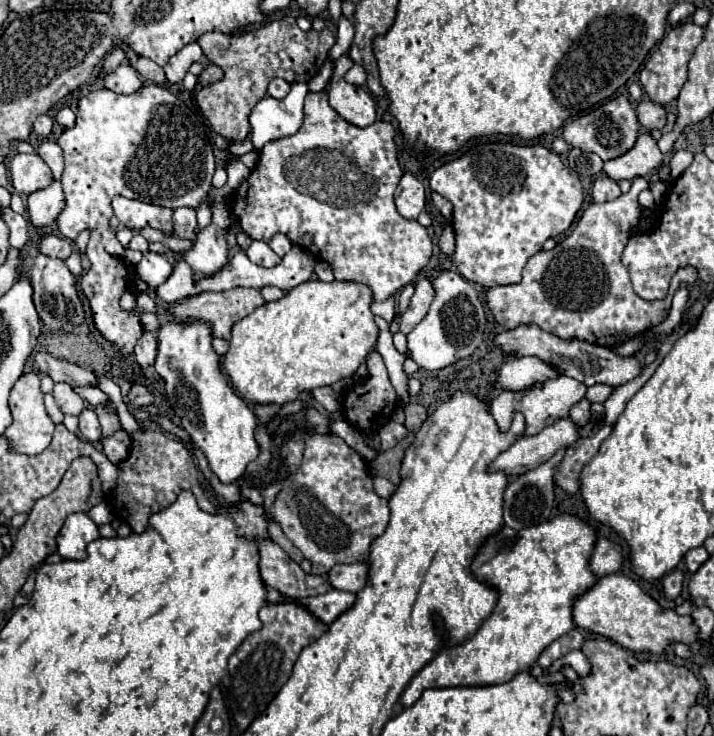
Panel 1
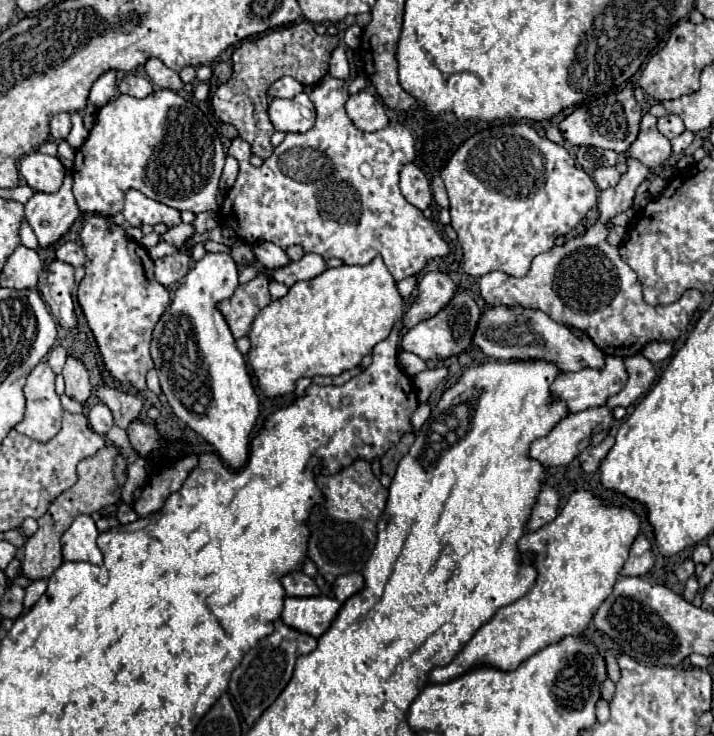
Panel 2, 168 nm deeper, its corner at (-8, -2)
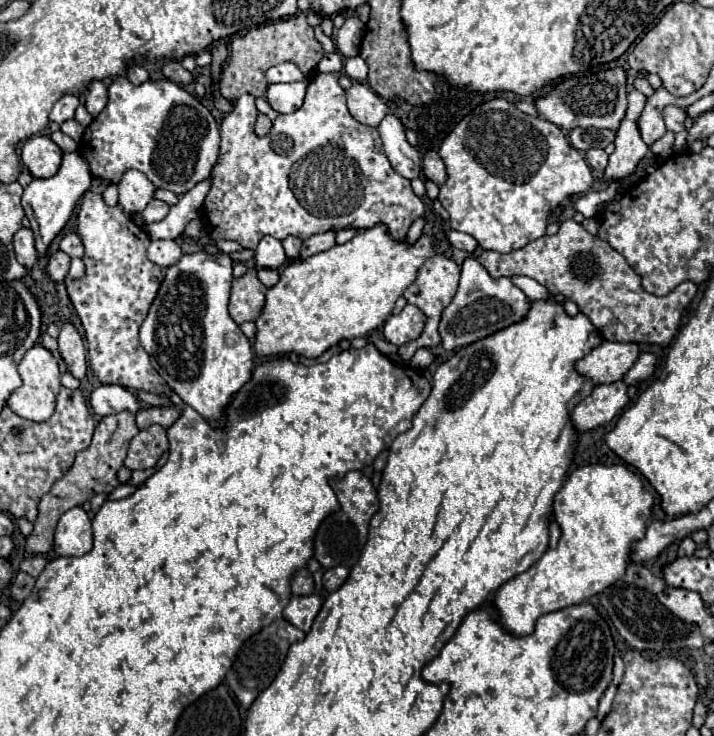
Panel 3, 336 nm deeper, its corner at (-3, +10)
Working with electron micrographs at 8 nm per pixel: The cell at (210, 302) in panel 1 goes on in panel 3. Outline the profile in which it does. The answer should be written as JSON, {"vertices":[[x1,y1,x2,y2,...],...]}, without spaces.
{"vertices":[[249,268,245,276,235,278,229,300,231,318,237,324,257,320,265,304,265,292,267,288,259,282,255,268]]}

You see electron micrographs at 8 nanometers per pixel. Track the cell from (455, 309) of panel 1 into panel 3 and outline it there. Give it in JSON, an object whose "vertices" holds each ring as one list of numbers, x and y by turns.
{"vertices":[[407,304,399,314,389,316,389,320,383,326,383,336,387,342,401,346,409,340,419,338,423,326,425,326,425,314,419,308]]}

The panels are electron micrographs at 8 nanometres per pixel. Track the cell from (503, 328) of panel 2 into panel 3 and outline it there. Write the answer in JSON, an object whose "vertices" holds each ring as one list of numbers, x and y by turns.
{"vertices":[[471,256,461,266,459,288,451,304,441,312,439,336,445,350,457,350,473,344,479,338,485,338,501,328,507,328,525,318,529,310,529,298,509,280,509,278,491,278,489,272]]}

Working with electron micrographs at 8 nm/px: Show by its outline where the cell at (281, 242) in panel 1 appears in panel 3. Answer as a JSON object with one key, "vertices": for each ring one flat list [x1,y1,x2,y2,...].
{"vertices":[[287,236,283,240,283,248,285,248,285,254,289,260,295,260,299,258,299,248,301,248,301,240,297,236]]}

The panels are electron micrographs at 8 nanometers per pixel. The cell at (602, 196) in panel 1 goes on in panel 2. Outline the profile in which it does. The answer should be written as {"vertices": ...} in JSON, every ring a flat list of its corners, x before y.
{"vertices":[[598,168,598,170,594,170,592,176,594,176,594,182,598,184,600,190,614,188,620,182,620,174,616,168]]}

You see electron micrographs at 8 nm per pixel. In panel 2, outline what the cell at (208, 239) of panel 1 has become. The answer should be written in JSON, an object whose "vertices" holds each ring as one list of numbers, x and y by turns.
{"vertices":[[208,252,184,278,152,336,152,360,160,388,174,414,198,432,234,470,248,460,252,430,258,420,258,396,254,392,244,356,238,352,230,328,216,304,230,298,238,286,238,266,230,252]]}

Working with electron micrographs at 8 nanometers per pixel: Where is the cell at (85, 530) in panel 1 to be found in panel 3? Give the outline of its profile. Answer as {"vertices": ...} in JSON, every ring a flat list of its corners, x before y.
{"vertices":[[83,508,67,510,55,532,53,550,57,556,83,556,93,548,91,520]]}

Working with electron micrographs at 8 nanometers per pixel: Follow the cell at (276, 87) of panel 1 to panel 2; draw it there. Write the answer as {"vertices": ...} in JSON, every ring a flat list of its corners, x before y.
{"vertices":[[284,76,284,78,276,80,268,90,270,98,294,98,300,92,304,92,304,86,290,76]]}

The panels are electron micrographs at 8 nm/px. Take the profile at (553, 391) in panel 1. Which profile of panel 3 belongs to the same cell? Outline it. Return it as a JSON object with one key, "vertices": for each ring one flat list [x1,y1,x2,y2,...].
{"vertices":[[603,342,589,356,575,364,577,372,593,378,593,384,611,384,621,380,635,364,641,350,639,344,627,342]]}

